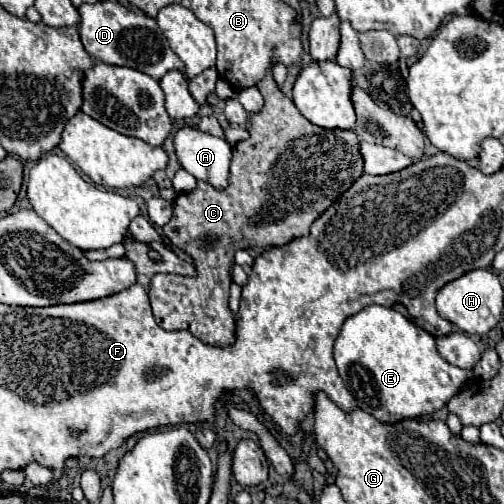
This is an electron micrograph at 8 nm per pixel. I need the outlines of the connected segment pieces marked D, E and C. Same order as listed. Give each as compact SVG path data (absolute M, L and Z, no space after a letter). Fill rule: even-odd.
M96 2L96 4L82 4L78 8L80 12L80 38L86 48L86 52L106 64L116 66L128 66L134 70L140 70L156 80L160 80L166 72L178 70L184 74L182 60L172 52L166 36L160 32L154 18L150 18L144 12L132 12L124 8L118 2Z
M378 304L346 318L334 340L334 360L356 406L388 424L432 414L474 380L471 371L448 364L438 354L432 334Z
M268 68L264 80L256 84L260 94L264 96L264 106L260 112L254 112L250 118L256 122L250 128L250 138L238 142L232 148L232 166L230 166L230 178L228 186L222 190L216 190L208 182L198 182L196 190L178 194L174 200L174 214L170 222L162 228L164 236L174 244L176 248L188 252L194 258L198 274L194 278L178 276L178 274L156 274L150 284L150 304L156 322L164 330L190 330L196 338L200 338L208 346L232 346L236 340L236 320L232 310L228 308L228 290L230 290L230 266L234 260L234 252L238 248L264 248L264 246L282 246L288 244L294 238L308 236L312 222L322 216L338 194L346 192L354 180L358 180L364 174L364 158L360 156L360 142L354 130L324 130L320 126L310 124L300 110L294 106L294 102L278 88L276 80L272 78L272 68ZM272 118L280 122L280 136L274 140L266 140L262 120ZM312 190L316 200L308 200L306 196Z

